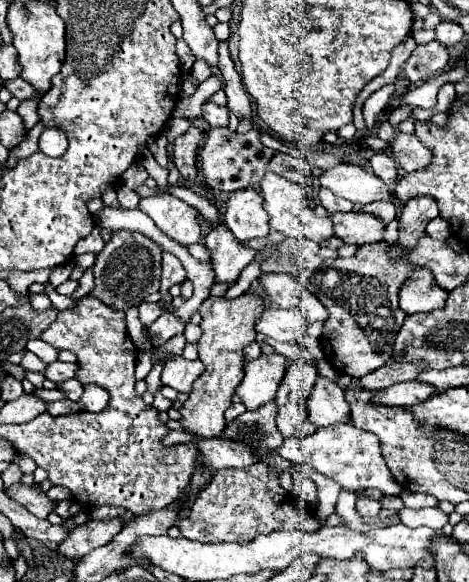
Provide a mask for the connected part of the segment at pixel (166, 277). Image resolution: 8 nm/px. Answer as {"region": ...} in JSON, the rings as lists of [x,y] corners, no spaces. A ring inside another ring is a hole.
{"region":[[[168,252],[162,253],[162,273],[160,277],[160,293],[164,295],[162,301],[168,301],[168,289],[172,285],[178,285],[186,279],[186,271],[180,263],[179,259]]]}

